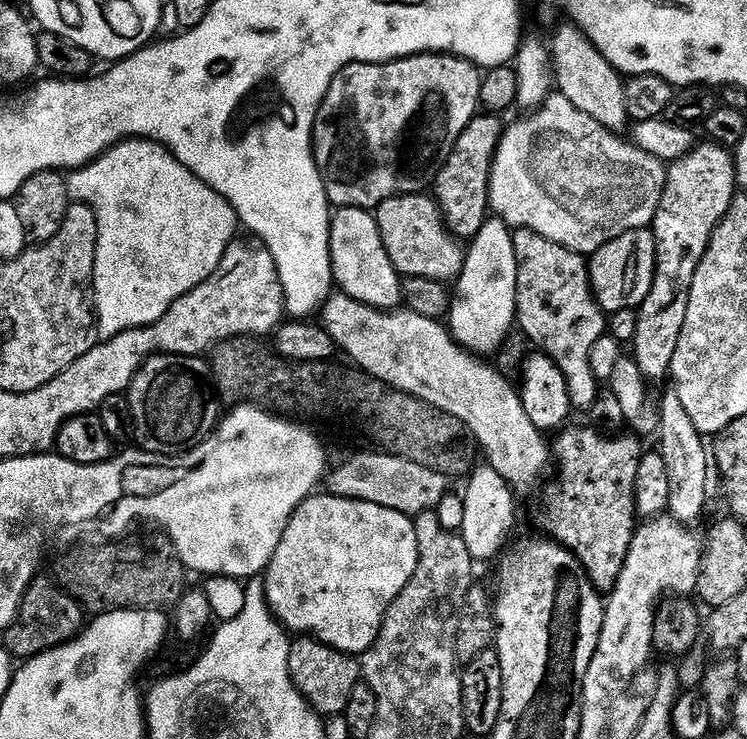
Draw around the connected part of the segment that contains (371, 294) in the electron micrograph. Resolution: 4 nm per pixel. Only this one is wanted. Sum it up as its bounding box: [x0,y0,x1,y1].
[330,208,404,309]

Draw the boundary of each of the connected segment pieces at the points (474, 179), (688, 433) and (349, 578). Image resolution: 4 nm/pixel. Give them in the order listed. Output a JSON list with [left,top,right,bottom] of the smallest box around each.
[[434,114,505,242],[660,388,710,526],[263,494,419,657]]

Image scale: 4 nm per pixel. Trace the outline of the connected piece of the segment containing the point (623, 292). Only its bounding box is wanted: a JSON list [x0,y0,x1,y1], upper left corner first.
[588,227,656,313]

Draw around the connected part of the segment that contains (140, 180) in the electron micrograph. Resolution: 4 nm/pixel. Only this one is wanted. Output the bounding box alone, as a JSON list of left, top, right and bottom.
[66,140,237,340]

